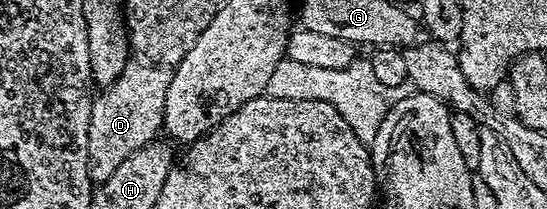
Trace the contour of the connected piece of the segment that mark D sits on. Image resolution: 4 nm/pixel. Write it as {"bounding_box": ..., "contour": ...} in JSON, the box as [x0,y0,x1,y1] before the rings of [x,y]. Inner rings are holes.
{"bounding_box":[87,58,171,185],"contour":[[[142,58],[132,59],[117,78],[94,97],[89,118],[89,146],[87,169],[92,185],[105,182],[137,150],[151,143],[160,135],[165,110],[165,94],[169,94],[171,72]]]}

